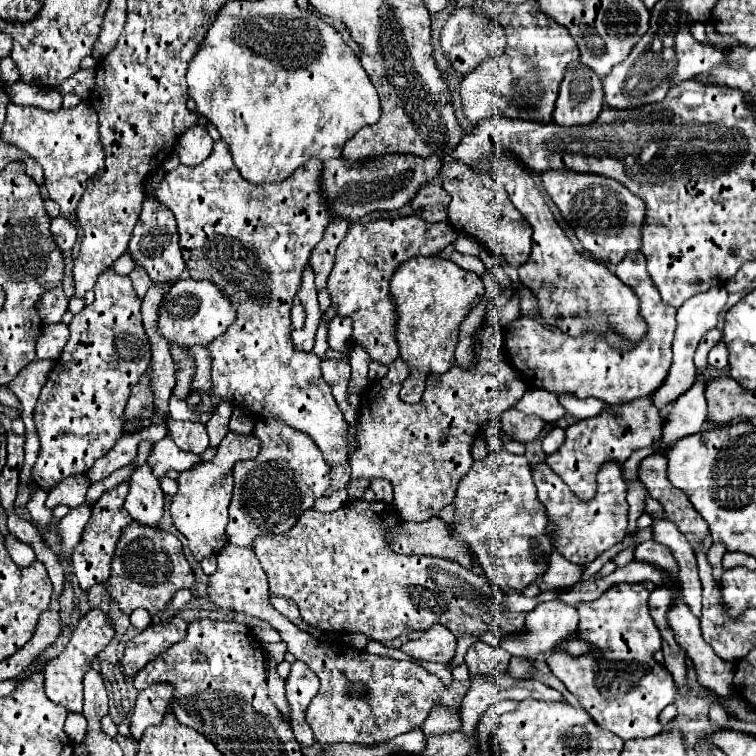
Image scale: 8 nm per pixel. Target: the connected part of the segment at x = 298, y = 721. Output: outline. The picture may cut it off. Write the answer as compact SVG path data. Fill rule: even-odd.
M299 660L293 662L291 672L285 680L285 698L291 708L291 726L301 746L315 744L313 732L305 722L305 710L313 700L313 696L317 694L317 690L319 690L319 678L315 676L315 672Z

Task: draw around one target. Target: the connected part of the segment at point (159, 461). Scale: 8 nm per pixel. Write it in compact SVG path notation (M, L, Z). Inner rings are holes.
M163 438L163 440L155 442L155 448L153 448L147 464L151 466L151 470L157 478L163 478L167 470L183 472L183 470L197 466L199 456L191 454L191 452L183 452L175 446L175 442L171 438Z

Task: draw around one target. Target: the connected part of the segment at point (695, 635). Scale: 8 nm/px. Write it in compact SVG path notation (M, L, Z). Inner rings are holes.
M681 594L675 596L673 604L671 604L671 610L669 610L669 626L675 634L675 640L677 644L685 650L687 658L691 660L691 664L695 666L697 670L697 682L707 688L709 692L717 692L719 696L727 696L731 694L733 690L733 670L735 666L731 662L725 662L721 658L717 658L717 654L711 650L711 646L707 646L707 642L703 640L701 636L701 626L699 626L699 620L693 616L693 612L689 610L689 606L685 606Z

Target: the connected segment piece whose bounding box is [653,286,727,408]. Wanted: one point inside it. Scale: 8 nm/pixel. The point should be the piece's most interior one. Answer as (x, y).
(699, 314)

